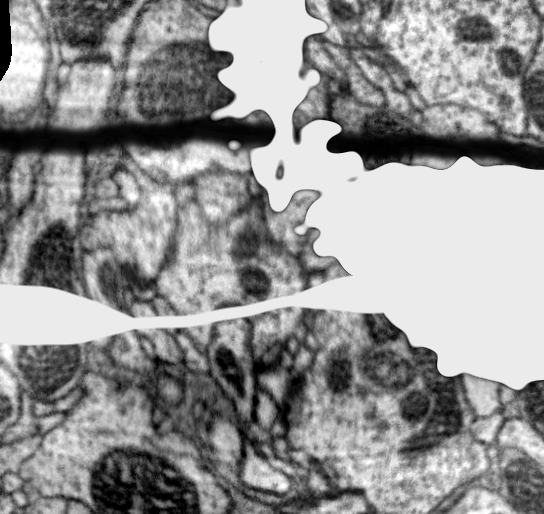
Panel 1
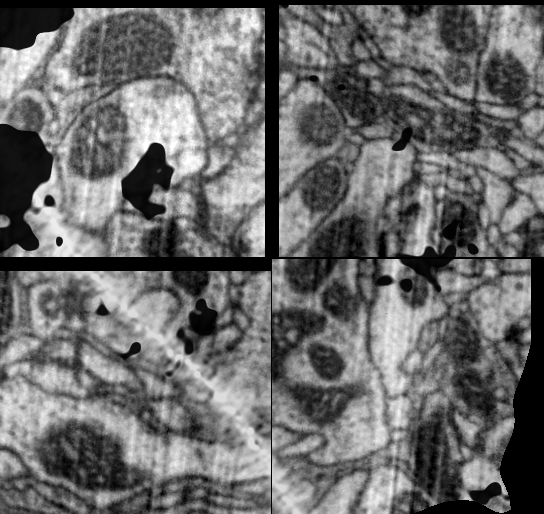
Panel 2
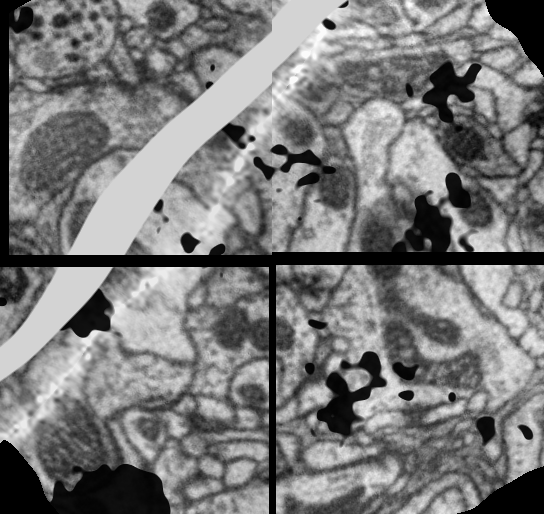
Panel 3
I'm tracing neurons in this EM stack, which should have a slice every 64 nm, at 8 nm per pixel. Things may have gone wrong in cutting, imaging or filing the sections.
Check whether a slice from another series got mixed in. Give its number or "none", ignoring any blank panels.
none

